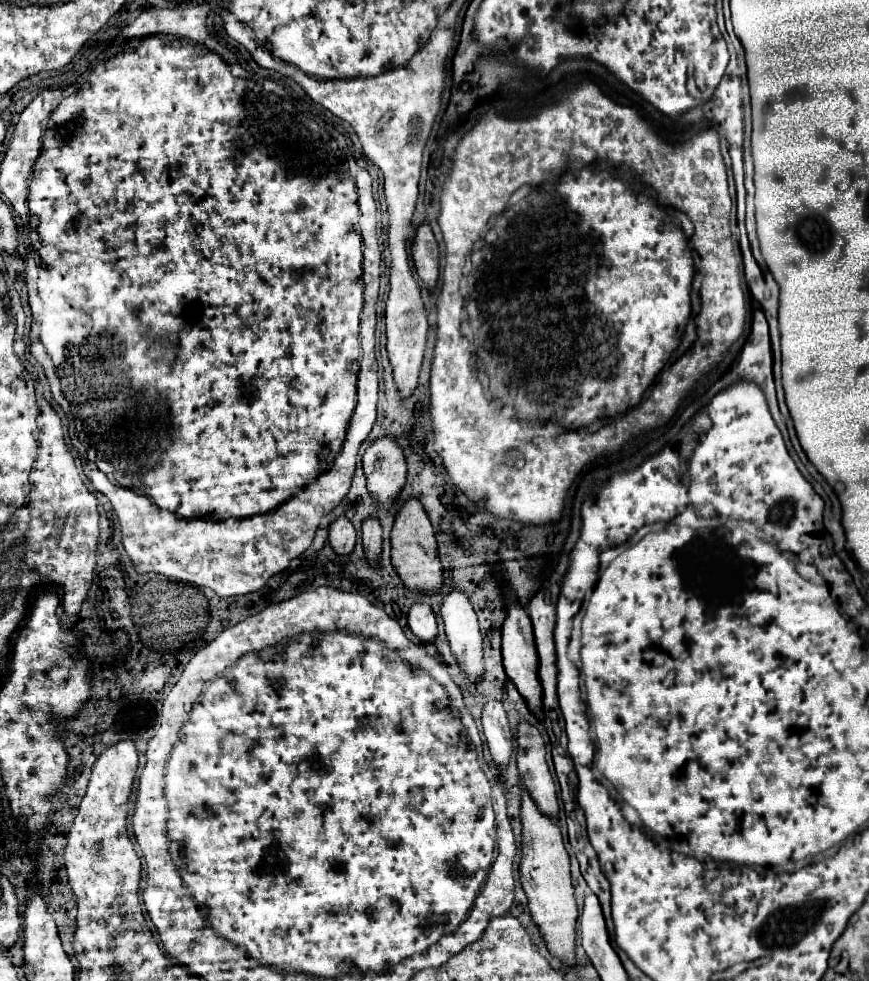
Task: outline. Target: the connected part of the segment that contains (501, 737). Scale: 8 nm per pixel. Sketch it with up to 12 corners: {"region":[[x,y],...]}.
{"region":[[501,701],[483,705],[483,733],[497,765],[507,765],[513,733]]}

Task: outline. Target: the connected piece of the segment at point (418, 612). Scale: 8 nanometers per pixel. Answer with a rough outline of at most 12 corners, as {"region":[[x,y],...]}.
{"region":[[413,603],[407,613],[413,635],[433,641],[437,635],[431,605]]}

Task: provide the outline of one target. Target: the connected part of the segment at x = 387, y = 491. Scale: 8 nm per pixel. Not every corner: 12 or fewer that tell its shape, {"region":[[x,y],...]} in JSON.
{"region":[[391,435],[363,455],[367,489],[389,507],[407,475],[405,455]]}

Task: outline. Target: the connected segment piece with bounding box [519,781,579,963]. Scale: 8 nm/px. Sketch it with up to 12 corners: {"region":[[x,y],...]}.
{"region":[[521,781],[521,885],[551,955],[575,961],[559,825]]}

